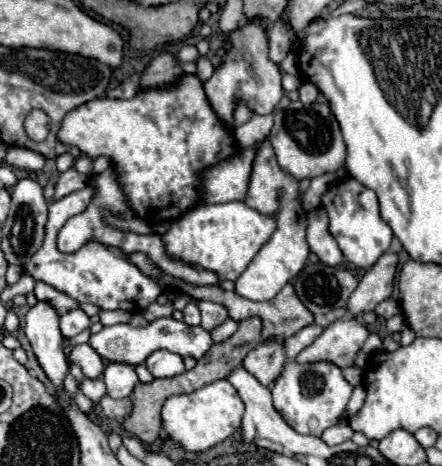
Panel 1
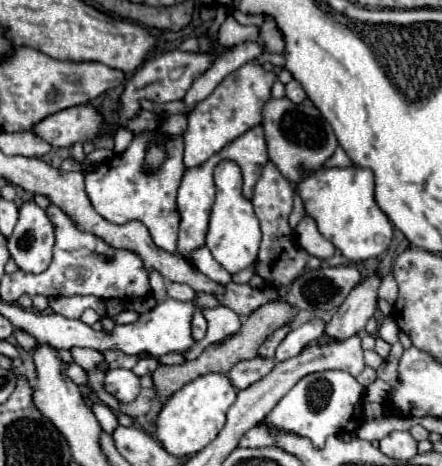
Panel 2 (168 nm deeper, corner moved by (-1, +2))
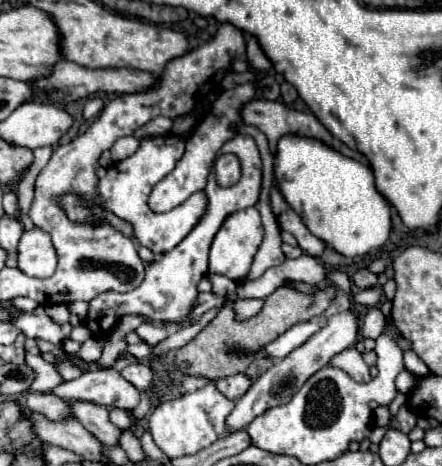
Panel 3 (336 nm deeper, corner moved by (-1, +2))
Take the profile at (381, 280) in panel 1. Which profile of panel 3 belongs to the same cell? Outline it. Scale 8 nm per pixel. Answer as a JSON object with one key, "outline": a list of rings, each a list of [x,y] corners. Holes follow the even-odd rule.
{"outline":[[[353,309],[329,317],[327,325],[323,329],[319,329],[313,337],[309,337],[309,341],[305,341],[305,345],[297,347],[293,353],[289,353],[289,357],[277,359],[261,377],[257,377],[253,381],[249,391],[235,403],[235,409],[227,417],[227,431],[229,433],[239,431],[239,429],[247,427],[257,415],[265,413],[267,409],[277,407],[277,405],[285,405],[313,373],[317,373],[319,369],[323,369],[329,363],[329,359],[333,355],[341,353],[343,349],[347,349],[351,345],[355,345],[357,331],[359,331],[359,315]]]}

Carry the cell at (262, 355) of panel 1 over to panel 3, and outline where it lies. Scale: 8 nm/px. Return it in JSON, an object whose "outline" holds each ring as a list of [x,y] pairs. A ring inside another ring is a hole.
{"outline":[[[239,373],[239,375],[231,375],[231,377],[225,377],[225,379],[219,379],[219,381],[215,381],[215,385],[217,385],[217,389],[221,393],[225,393],[225,397],[237,401],[253,385],[253,379],[249,379],[245,373]]]}

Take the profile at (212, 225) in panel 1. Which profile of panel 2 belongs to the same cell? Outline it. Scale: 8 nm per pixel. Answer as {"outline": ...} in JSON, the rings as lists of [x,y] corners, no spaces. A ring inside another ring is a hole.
{"outline":[[[221,161],[215,167],[215,187],[217,187],[217,201],[211,211],[211,221],[209,221],[209,233],[207,233],[207,249],[211,255],[227,269],[231,275],[243,271],[245,267],[253,265],[257,261],[257,251],[261,243],[261,229],[259,229],[259,219],[253,211],[251,201],[247,201],[241,195],[241,169],[235,161]]]}

